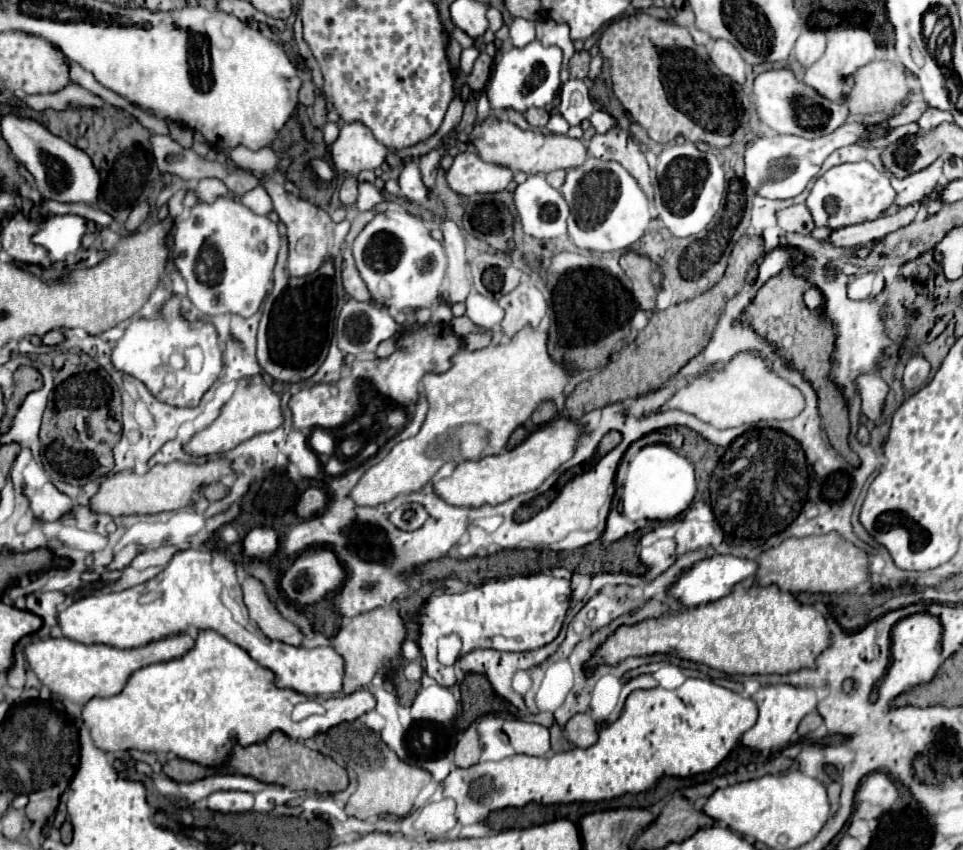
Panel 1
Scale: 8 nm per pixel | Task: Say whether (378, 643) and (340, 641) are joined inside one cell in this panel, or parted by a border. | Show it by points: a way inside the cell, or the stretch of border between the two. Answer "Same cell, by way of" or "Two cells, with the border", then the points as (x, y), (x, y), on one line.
Same cell, by way of (359, 646)

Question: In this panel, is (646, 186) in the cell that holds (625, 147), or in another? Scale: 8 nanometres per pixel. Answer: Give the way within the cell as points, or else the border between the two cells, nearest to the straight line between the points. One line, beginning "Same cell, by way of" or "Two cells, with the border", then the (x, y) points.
Same cell, by way of (635, 164)

